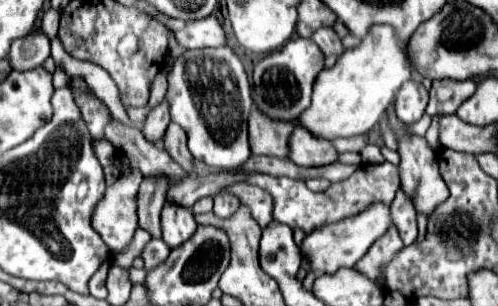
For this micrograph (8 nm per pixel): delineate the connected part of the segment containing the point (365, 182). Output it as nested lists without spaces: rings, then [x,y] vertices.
[[[191,159],[191,169],[193,175],[197,177],[205,177],[205,175],[215,175],[215,173],[231,173],[231,175],[245,175],[245,181],[249,185],[257,185],[261,189],[265,189],[271,197],[273,197],[273,221],[277,223],[285,223],[291,229],[303,229],[305,235],[309,235],[311,231],[329,225],[329,223],[337,223],[341,219],[347,219],[355,213],[361,213],[369,203],[373,201],[393,201],[395,193],[401,187],[401,177],[399,177],[399,167],[393,163],[381,163],[381,165],[363,165],[361,169],[357,169],[349,179],[331,183],[325,191],[315,193],[311,191],[305,181],[295,181],[289,177],[273,177],[273,175],[265,175],[265,173],[255,173],[255,171],[247,171],[245,167],[235,167],[235,169],[223,169],[223,167],[209,167],[203,161]]]

